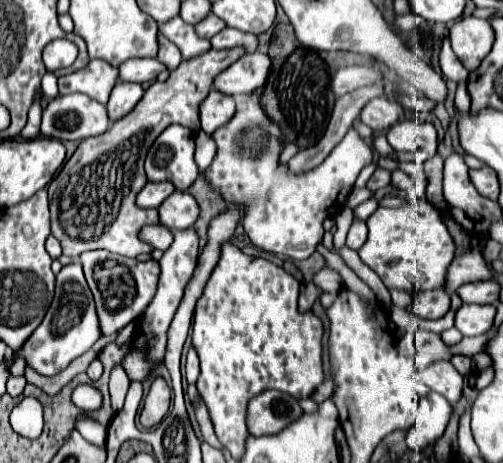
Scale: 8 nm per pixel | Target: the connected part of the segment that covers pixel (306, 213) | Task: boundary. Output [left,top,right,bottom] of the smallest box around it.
[205,96,373,260]

